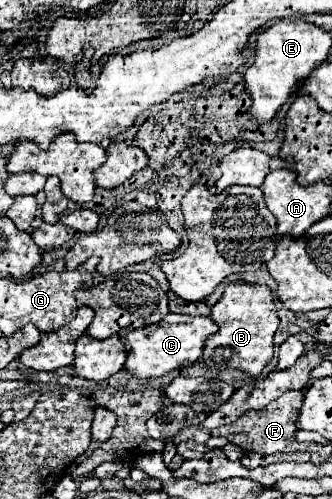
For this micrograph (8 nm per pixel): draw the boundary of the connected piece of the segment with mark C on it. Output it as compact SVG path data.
M166 314L166 318L158 324L144 328L124 328L118 336L128 348L128 358L124 368L136 378L154 378L164 376L174 368L184 368L194 364L200 354L204 340L210 334L216 334L218 326L210 320L210 316L184 316L184 314Z

